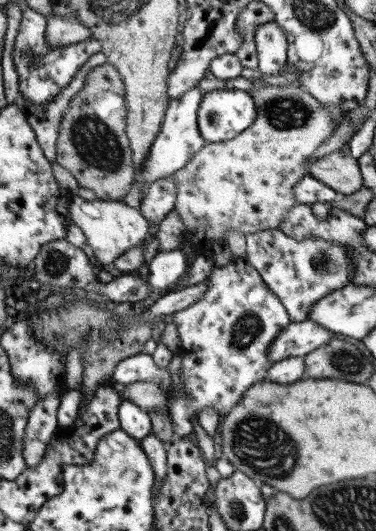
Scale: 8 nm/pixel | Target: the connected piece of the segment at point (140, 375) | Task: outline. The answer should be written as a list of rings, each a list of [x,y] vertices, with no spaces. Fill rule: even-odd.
[[[139,353],[123,359],[111,376],[118,385],[128,385],[139,381],[157,381],[169,389],[170,374],[166,368],[159,368],[152,355]]]

